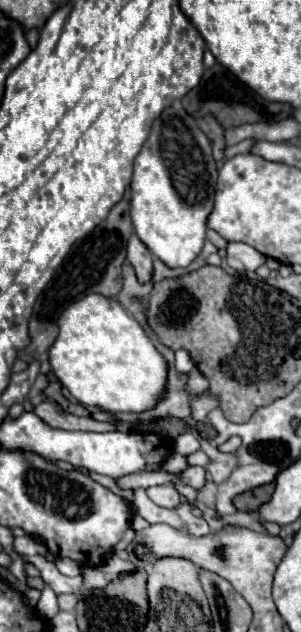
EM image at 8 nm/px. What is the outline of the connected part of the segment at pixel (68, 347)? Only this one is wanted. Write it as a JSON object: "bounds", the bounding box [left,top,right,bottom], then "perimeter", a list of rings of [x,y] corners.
{"bounds":[48,294,166,412],"perimeter":[[[88,294],[72,302],[58,318],[58,338],[48,350],[50,366],[58,382],[84,406],[98,406],[106,412],[142,412],[156,404],[166,386],[166,362],[142,330],[142,326],[126,314],[114,300],[102,294]]]}

